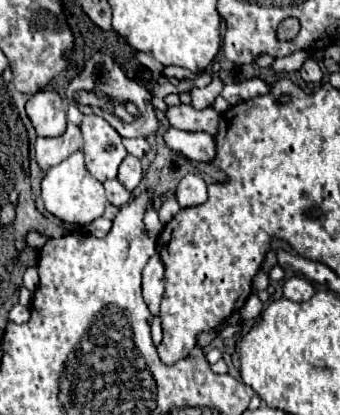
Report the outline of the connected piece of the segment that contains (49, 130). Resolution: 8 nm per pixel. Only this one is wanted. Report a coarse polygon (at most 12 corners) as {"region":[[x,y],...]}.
{"region":[[41,90],[27,102],[37,136],[61,136],[65,104]]}

